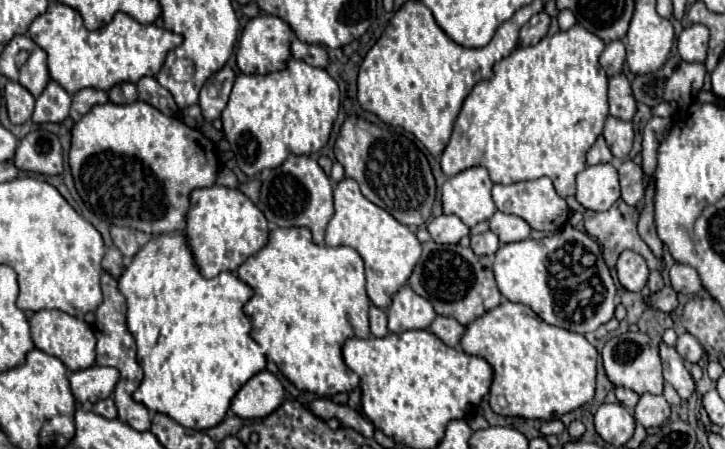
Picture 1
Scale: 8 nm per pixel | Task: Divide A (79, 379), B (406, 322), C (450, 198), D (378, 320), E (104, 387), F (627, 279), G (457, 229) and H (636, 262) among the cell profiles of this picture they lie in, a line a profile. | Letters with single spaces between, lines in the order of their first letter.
A E
B
C
D
F H
G

